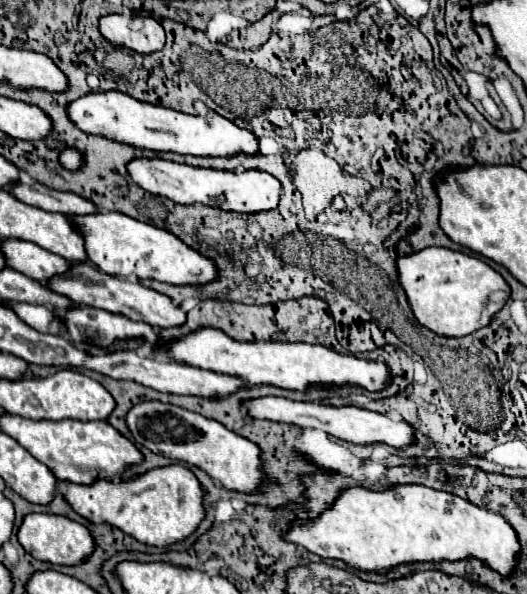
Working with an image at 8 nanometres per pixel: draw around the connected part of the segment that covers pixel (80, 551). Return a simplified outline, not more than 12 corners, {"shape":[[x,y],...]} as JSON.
{"shape":[[32,512],[18,542],[36,560],[80,564],[92,536],[66,516]]}

